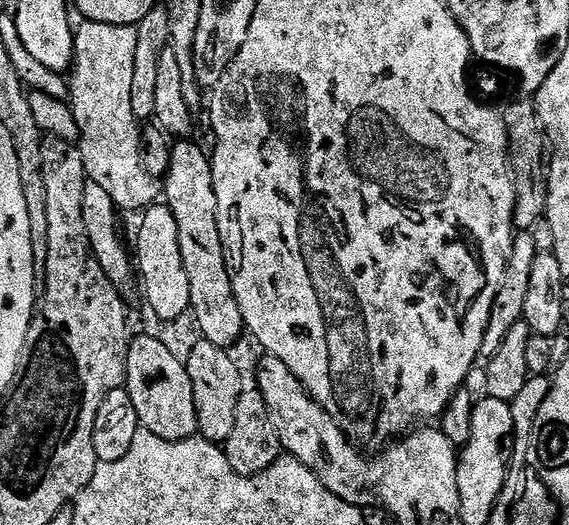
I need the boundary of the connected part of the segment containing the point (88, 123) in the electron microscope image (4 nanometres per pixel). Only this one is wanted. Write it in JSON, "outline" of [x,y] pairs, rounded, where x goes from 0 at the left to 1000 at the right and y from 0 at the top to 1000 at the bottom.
{"outline":[[[163,38],[142,46],[130,63],[128,213],[116,192],[65,173],[49,181],[54,210],[77,257],[111,263],[112,269],[135,267],[151,337],[181,356],[211,402],[248,404],[285,379],[286,350],[255,326],[244,301],[244,230],[236,225],[230,200],[241,57],[239,51],[195,50]]]}

